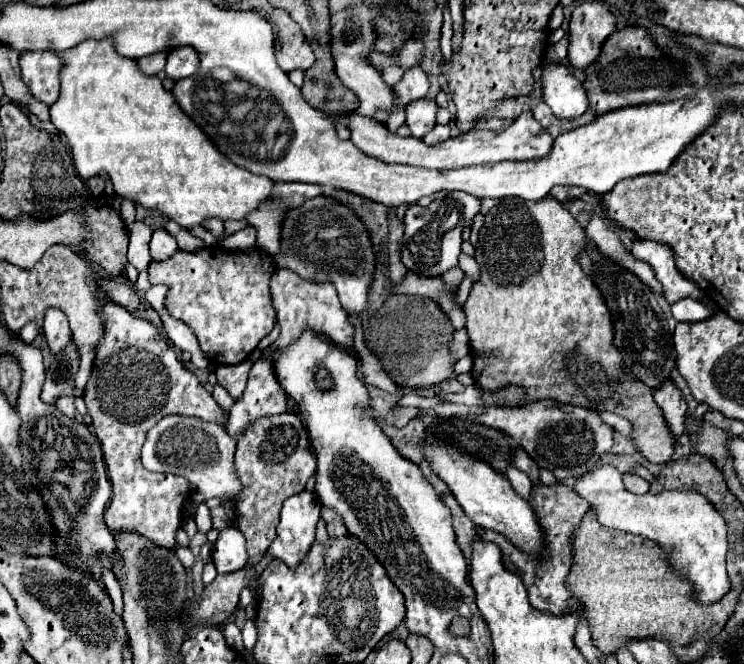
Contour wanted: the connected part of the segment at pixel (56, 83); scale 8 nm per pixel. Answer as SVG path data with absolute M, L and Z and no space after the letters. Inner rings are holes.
M26 52L20 56L22 82L28 86L32 98L52 106L60 92L60 58L48 52Z

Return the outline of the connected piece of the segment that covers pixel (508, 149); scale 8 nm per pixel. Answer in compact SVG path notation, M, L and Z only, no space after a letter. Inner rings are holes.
M522 112L520 118L506 128L470 130L460 136L448 138L438 146L426 146L420 138L414 138L414 136L402 138L398 134L390 134L382 122L372 122L366 118L352 118L348 128L352 130L352 142L364 154L388 164L416 166L416 168L428 168L428 170L450 170L450 168L464 168L464 166L476 166L476 164L494 164L504 160L532 160L548 154L554 142L552 136L534 120L532 112Z

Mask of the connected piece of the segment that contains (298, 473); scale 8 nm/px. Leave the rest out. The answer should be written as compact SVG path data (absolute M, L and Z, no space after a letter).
M294 412L260 418L236 444L236 472L244 482L244 494L236 502L242 512L238 528L246 536L248 554L264 554L276 538L282 502L304 490L308 478L316 472L316 458L310 452L308 430Z

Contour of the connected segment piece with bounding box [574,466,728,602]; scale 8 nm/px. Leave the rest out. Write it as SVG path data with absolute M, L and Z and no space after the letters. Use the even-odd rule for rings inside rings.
M602 466L582 476L574 490L596 510L598 522L612 530L624 530L656 540L666 550L672 548L670 562L682 570L694 584L694 592L702 602L720 600L728 592L726 576L726 522L712 502L698 490L664 490L660 494L634 494L624 488L622 474L614 466Z

